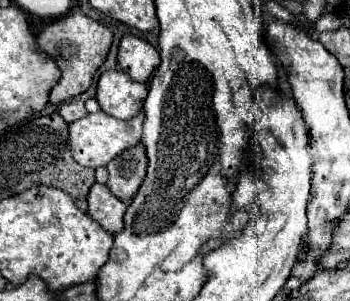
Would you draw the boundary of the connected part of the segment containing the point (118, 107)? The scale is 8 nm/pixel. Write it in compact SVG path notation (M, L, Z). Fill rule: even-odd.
M110 70L98 80L96 100L106 114L118 120L130 120L142 110L146 94L146 84L130 80L122 70Z

